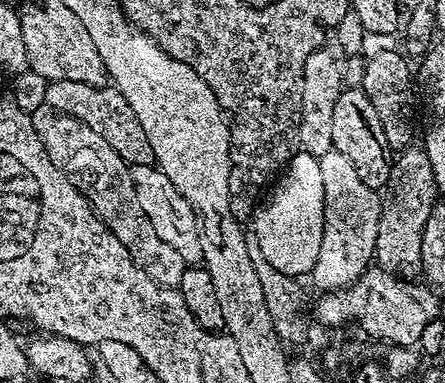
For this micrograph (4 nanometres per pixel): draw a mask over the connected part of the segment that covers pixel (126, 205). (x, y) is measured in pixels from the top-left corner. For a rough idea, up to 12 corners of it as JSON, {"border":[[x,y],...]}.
{"border":[[31,114],[58,169],[158,285],[189,266],[153,231],[131,169],[93,127]]}

